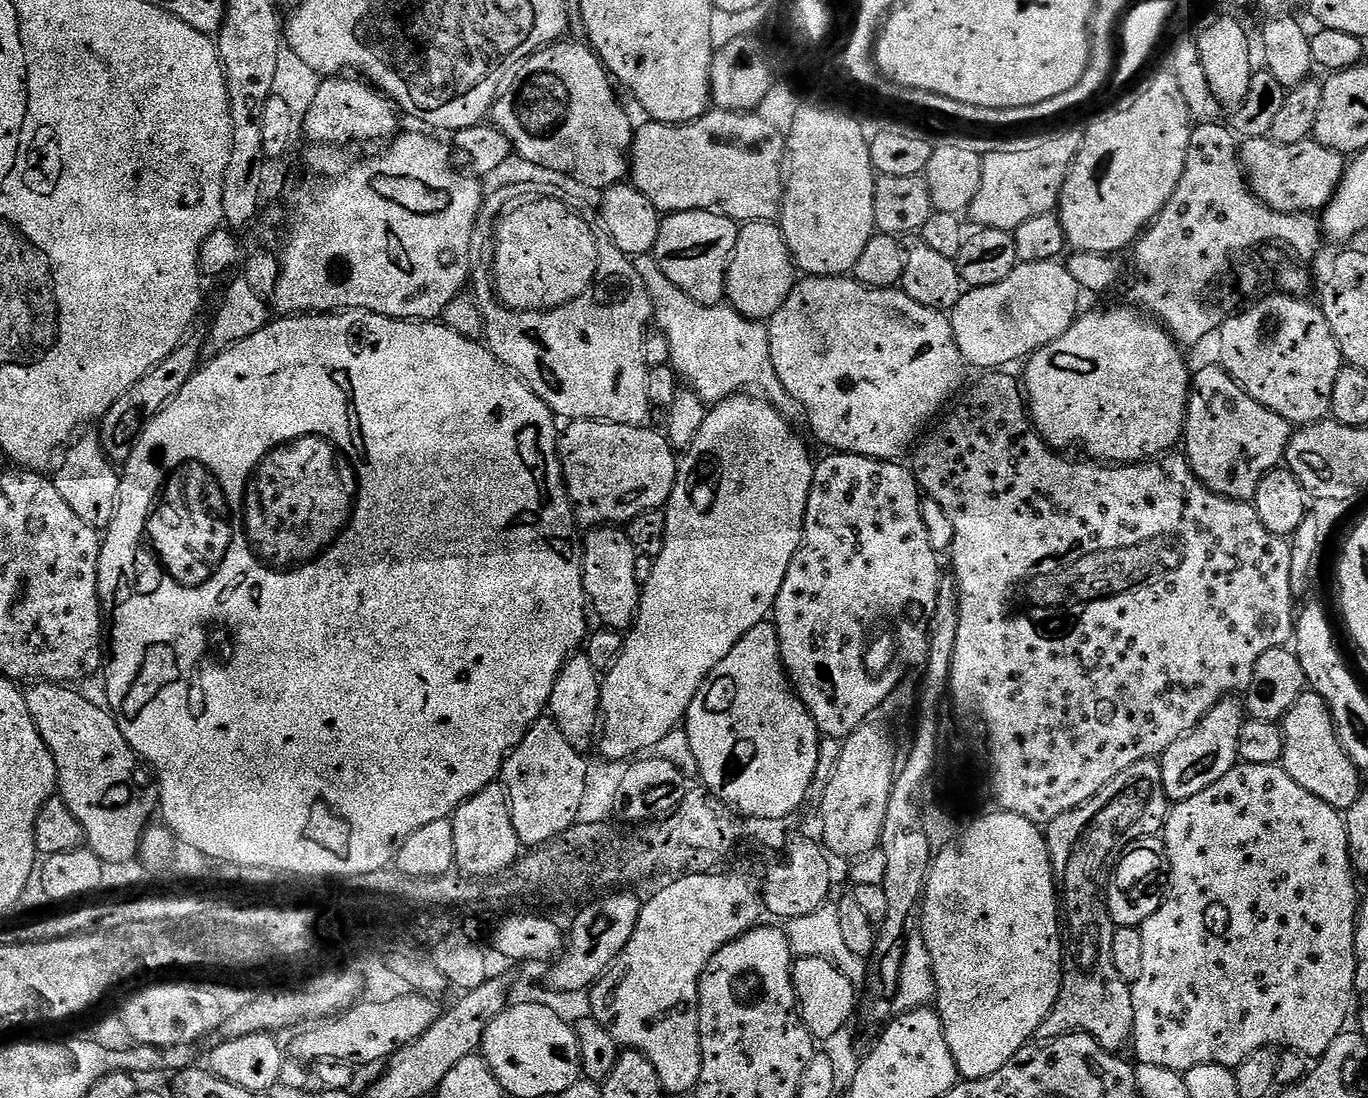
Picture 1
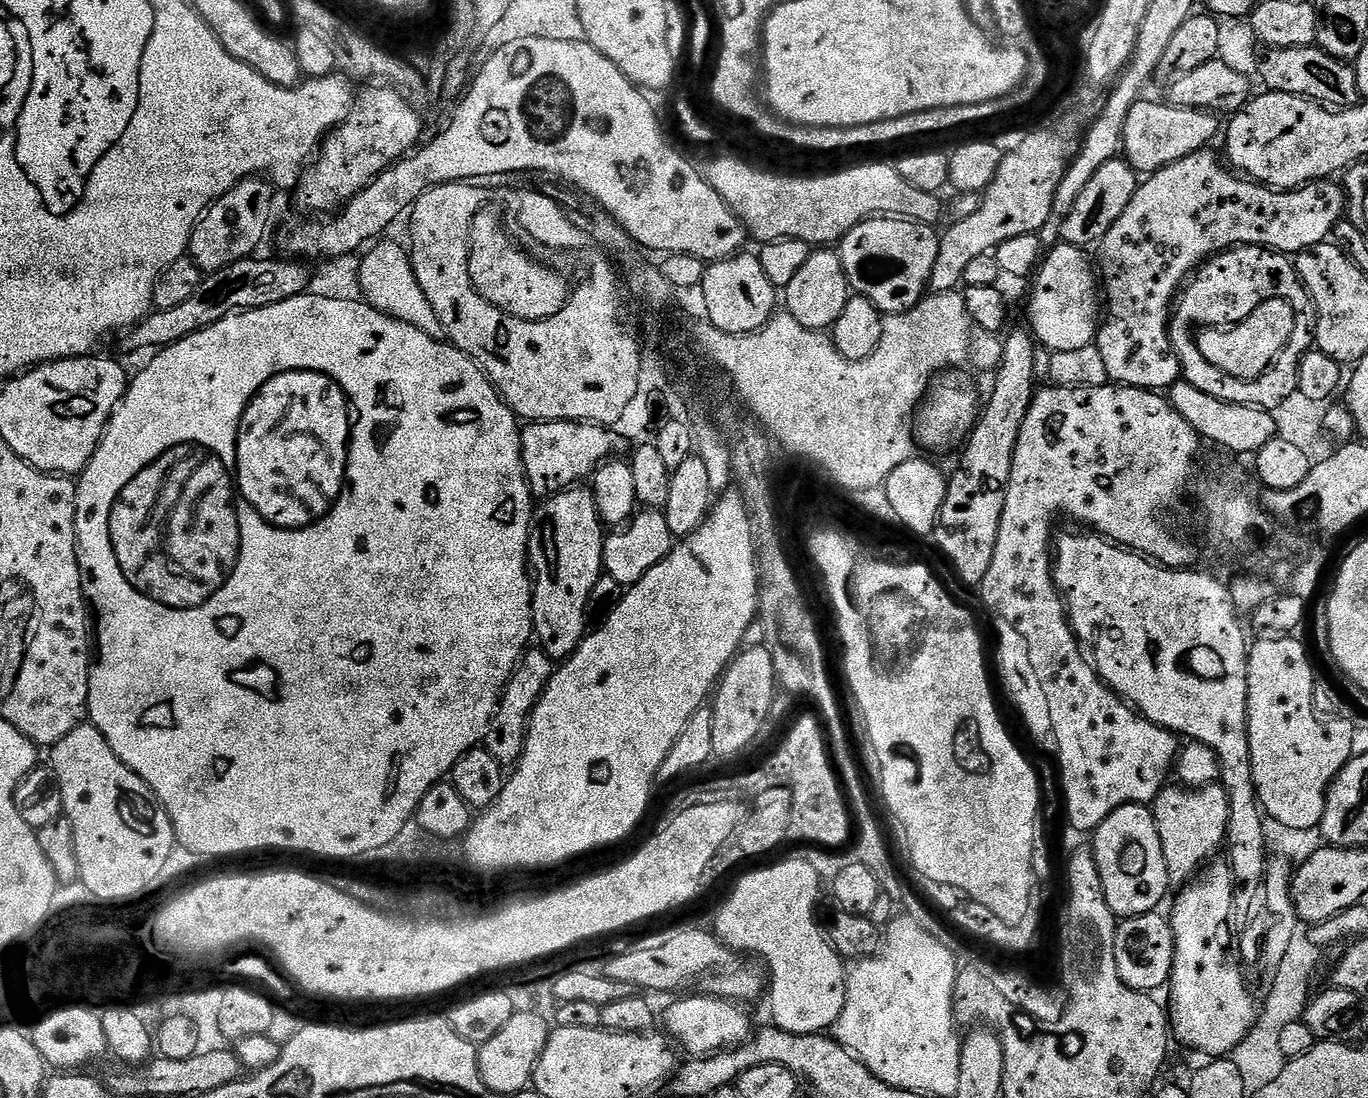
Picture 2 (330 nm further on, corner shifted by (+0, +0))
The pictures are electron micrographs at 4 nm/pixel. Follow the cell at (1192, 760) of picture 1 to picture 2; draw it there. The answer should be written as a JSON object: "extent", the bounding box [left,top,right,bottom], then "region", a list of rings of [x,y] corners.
{"extent":[1151,783,1230,886],"region":[[[1219,783],[1208,784],[1204,788],[1172,787],[1161,788],[1151,810],[1156,820],[1158,838],[1162,842],[1169,881],[1173,885],[1184,886],[1195,881],[1205,865],[1215,857],[1212,855],[1219,848],[1221,851],[1228,835],[1230,802],[1226,790]]]}

